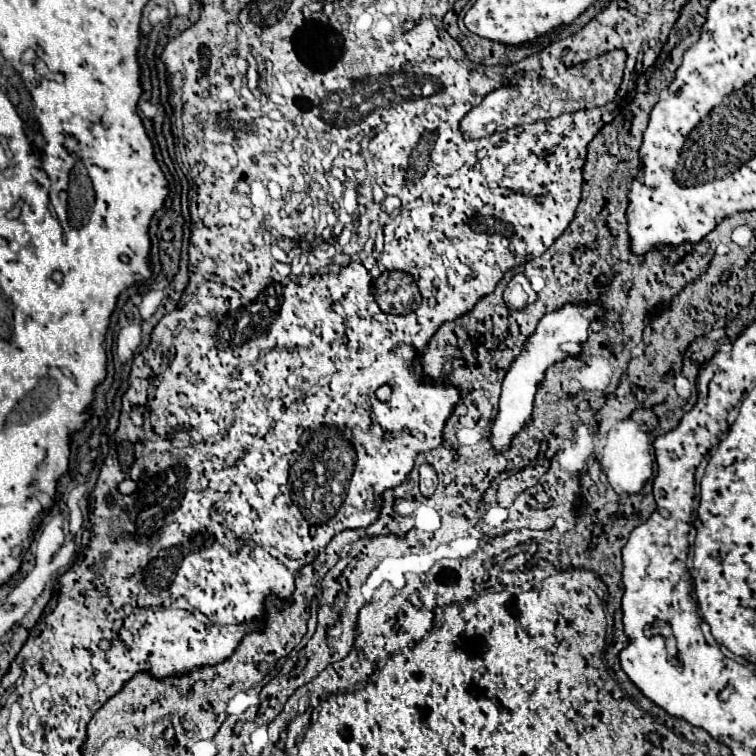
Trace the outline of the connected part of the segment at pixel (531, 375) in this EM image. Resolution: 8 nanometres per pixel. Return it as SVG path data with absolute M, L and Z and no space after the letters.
M565 305L553 313L547 313L545 317L541 317L535 335L527 341L527 347L523 349L523 353L513 361L511 369L507 371L505 379L503 379L503 391L501 391L501 401L499 401L499 413L495 417L493 429L491 429L491 443L497 451L503 451L509 447L511 437L515 433L519 433L525 425L525 421L531 415L533 409L533 397L537 391L537 383L543 379L545 369L549 365L553 365L555 361L565 359L567 353L563 353L559 349L561 343L567 341L575 341L575 343L583 343L587 339L587 325L591 319L599 319L603 317L603 311L597 305Z

